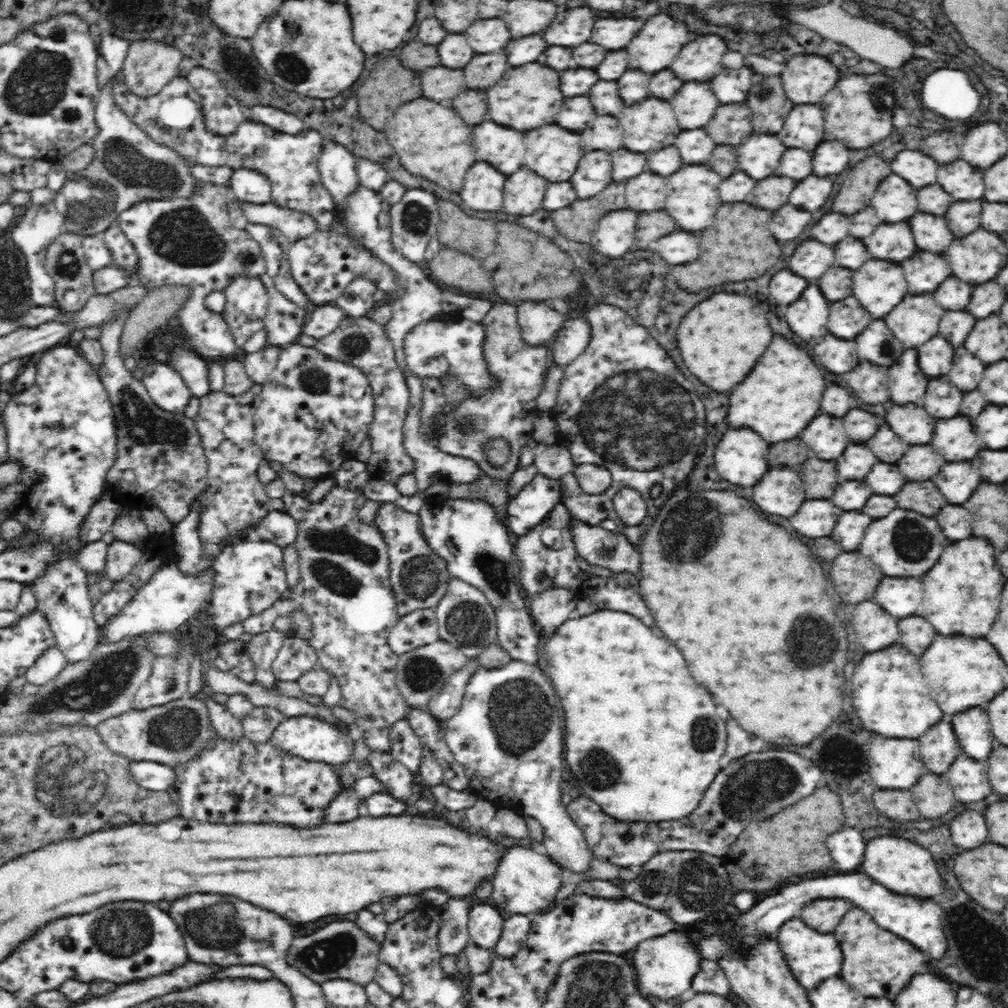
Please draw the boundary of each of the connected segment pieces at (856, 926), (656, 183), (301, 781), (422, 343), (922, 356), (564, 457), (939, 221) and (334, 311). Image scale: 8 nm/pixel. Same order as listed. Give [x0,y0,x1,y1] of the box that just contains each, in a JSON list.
[[834,908,926,1000],[626,174,666,210],[166,726,341,826],[403,319,495,393],[918,336,954,376],[533,445,576,480],[908,212,952,252],[302,304,346,338]]

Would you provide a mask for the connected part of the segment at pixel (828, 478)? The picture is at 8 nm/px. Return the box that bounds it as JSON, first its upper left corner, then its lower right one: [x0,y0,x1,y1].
[800,458,838,498]

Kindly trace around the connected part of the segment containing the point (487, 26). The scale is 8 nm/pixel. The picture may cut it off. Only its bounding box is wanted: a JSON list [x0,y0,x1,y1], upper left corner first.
[464,18,510,54]

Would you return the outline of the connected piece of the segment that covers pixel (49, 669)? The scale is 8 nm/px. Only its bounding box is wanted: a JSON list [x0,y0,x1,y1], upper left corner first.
[25,646,69,687]

